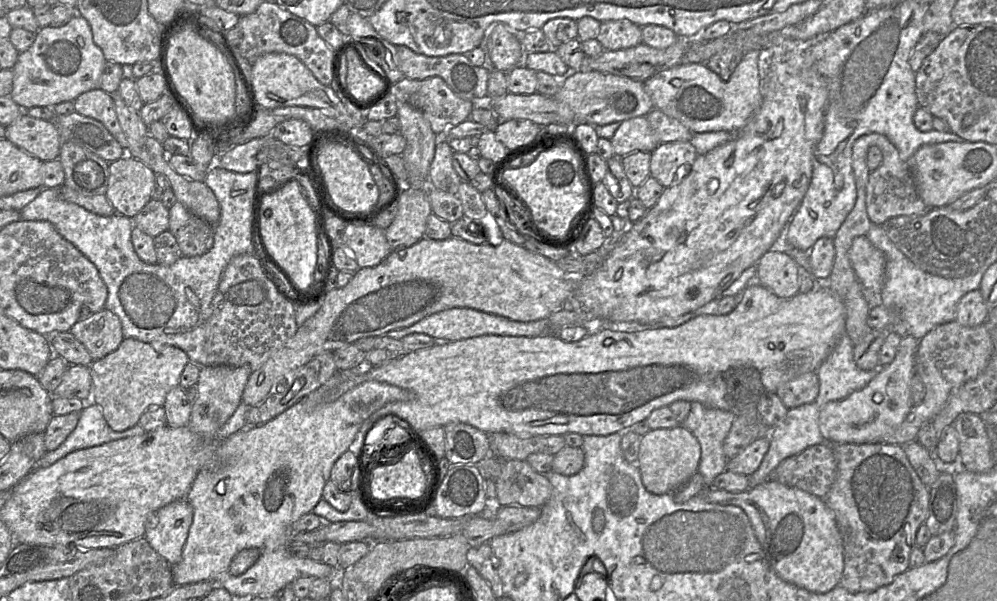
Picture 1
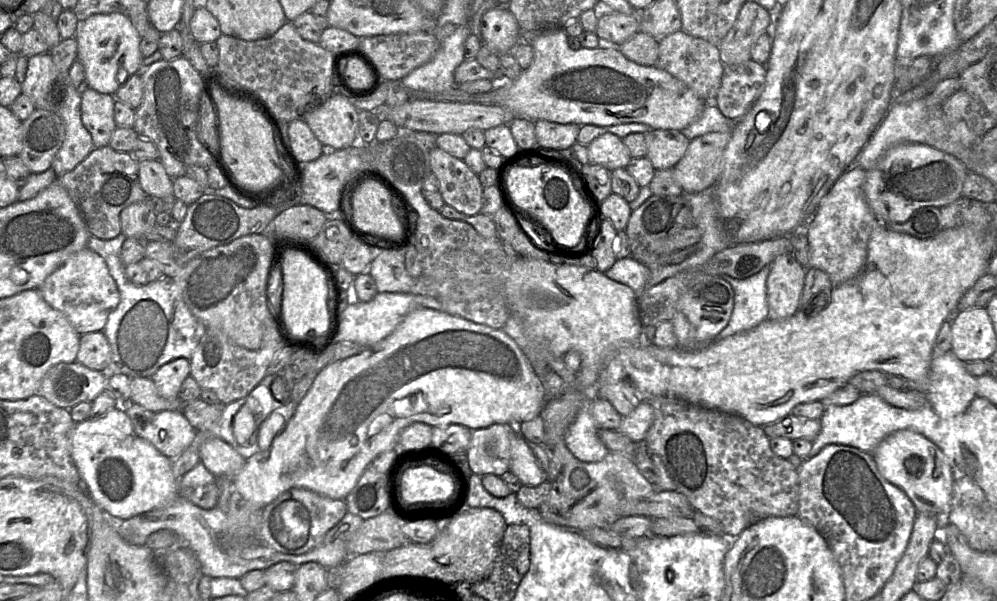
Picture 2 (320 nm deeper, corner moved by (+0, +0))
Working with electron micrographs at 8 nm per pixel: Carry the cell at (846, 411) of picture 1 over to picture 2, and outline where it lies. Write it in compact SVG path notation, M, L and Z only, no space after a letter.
M904 429L904 430L895 431L892 434L888 435L875 448L875 450L873 451L872 454L873 454L873 457L875 459L875 462L877 464L877 467L878 467L880 473L888 481L890 481L892 484L894 484L895 486L902 489L908 495L908 497L913 502L917 512L928 513L928 514L932 514L932 515L938 517L939 518L939 526L940 526L940 517L944 517L944 515L948 515L948 513L950 512L950 509L952 507L952 504L953 504L953 475L952 475L952 471L951 471L951 467L948 462L948 459L945 456L945 454L942 452L942 450L934 442L932 442L930 439L928 439L924 435L922 435L918 432L912 431L912 430Z

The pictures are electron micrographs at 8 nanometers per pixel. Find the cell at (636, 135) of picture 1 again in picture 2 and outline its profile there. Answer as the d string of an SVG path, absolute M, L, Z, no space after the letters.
M606 132L588 144L590 165L600 165L613 171L626 168L631 156L622 139L613 133Z

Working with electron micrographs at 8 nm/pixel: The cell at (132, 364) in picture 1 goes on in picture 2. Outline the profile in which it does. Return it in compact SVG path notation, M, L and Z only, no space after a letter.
M179 357L162 365L153 374L151 380L163 398L175 399L179 395L183 380L189 375L189 360L184 357Z

